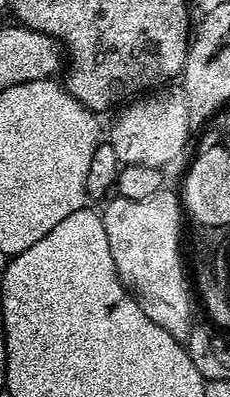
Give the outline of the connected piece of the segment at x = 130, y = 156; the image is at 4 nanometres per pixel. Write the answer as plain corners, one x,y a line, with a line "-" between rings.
160,88
129,101
115,118
108,141
114,147
119,163
164,168
183,152
192,133
186,97
179,89
166,89
170,88

